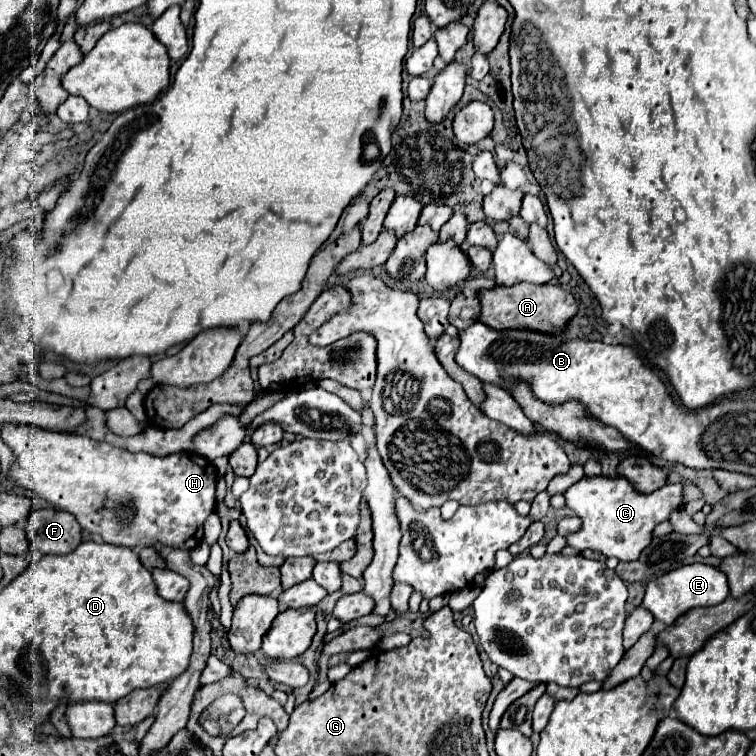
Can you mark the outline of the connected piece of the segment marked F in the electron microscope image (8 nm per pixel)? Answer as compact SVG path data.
M59 509L31 511L25 521L25 533L31 547L39 549L43 555L65 555L81 543L79 523L71 517L71 513Z

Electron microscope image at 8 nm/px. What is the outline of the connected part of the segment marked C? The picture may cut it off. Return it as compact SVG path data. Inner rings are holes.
M583 477L565 491L567 507L581 519L581 529L567 535L567 543L579 551L593 549L619 561L635 561L651 543L653 529L667 521L669 515L681 507L683 485L669 483L653 493L639 493L625 477ZM599 483L605 483L599 487Z

